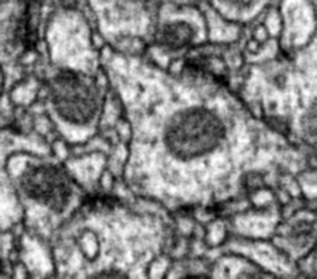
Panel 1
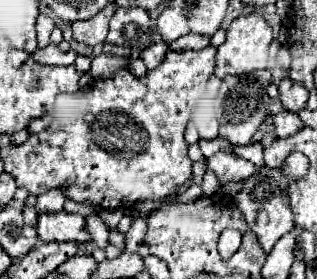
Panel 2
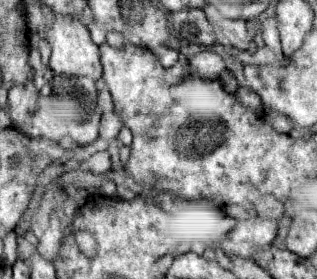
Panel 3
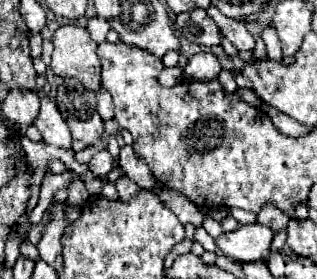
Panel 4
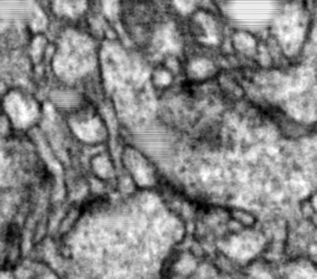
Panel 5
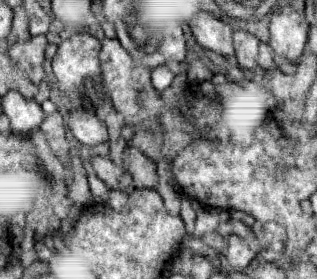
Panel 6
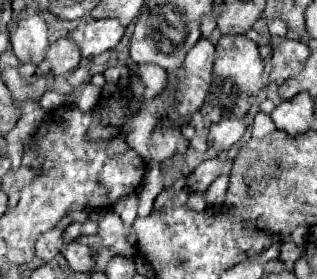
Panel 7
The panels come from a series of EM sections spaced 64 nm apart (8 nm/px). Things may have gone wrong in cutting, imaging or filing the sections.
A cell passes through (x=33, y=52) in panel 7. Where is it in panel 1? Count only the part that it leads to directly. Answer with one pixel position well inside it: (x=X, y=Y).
(x=300, y=19)

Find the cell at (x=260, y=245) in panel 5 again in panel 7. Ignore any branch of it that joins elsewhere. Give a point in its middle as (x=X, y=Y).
(x=79, y=257)

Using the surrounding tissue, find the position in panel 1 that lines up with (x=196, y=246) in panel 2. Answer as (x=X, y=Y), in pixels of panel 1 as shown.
(x=120, y=246)

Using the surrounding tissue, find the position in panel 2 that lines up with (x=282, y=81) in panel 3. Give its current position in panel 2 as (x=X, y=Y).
(x=34, y=81)

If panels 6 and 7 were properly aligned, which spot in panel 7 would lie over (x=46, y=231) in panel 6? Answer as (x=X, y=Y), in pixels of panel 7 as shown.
(x=270, y=231)

